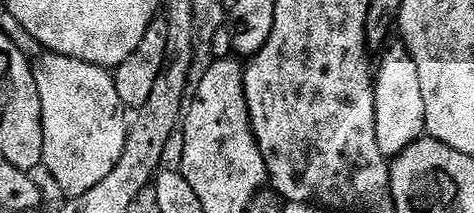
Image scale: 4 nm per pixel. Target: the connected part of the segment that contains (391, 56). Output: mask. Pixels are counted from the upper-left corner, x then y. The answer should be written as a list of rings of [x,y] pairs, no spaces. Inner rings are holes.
[[[389,43],[380,57],[374,76],[378,146],[384,156],[395,158],[425,135],[426,98],[422,98],[422,78],[418,78],[418,66],[403,43]]]

